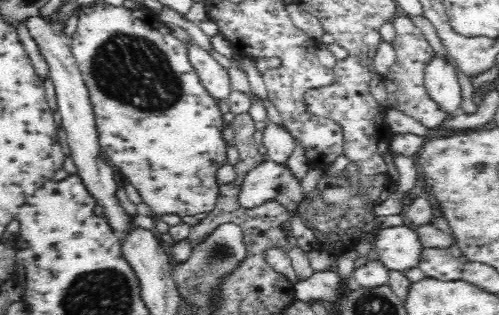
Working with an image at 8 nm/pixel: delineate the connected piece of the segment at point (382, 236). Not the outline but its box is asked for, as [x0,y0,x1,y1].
[374,223,423,272]

